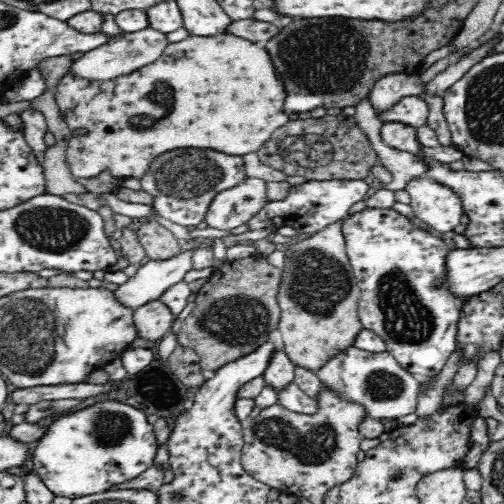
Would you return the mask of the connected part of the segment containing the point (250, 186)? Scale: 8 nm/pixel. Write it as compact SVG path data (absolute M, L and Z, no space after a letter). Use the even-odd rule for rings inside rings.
M246 178L240 186L218 194L206 213L207 226L230 230L245 224L268 202L265 184L266 182L257 178Z

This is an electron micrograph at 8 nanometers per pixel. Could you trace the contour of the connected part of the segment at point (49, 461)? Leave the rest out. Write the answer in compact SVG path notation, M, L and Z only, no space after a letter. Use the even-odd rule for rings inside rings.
M114 398L96 400L86 408L66 413L64 416L58 415L54 419L46 428L46 434L42 434L42 438L31 447L31 467L54 496L75 499L102 493L109 486L137 478L153 466L157 448L159 445L156 434L153 426L148 423L146 413Z

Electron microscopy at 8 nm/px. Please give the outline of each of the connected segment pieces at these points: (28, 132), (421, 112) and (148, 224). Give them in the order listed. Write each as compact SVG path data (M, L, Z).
M32 107L30 110L22 112L18 116L18 121L23 124L26 143L32 148L41 163L44 151L48 147L45 137L50 132L49 119L36 107Z
M408 95L390 105L390 108L375 111L375 115L382 124L399 122L417 129L420 126L427 125L429 107L428 103L420 97Z
M145 219L134 221L134 234L150 259L164 260L178 254L178 239L158 221Z

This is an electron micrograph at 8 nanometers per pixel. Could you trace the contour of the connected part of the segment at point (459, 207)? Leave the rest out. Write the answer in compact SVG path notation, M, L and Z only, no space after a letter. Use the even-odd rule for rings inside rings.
M422 175L406 182L403 190L410 194L412 198L410 205L417 216L428 222L432 230L438 234L455 231L456 226L460 226L460 222L462 222L462 216L467 214L462 198L452 187L443 185L436 179Z

